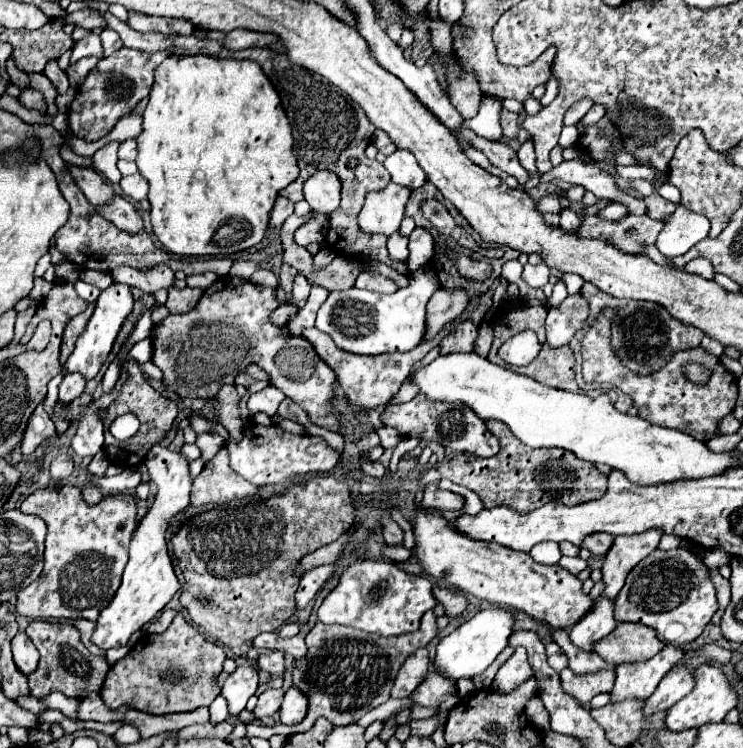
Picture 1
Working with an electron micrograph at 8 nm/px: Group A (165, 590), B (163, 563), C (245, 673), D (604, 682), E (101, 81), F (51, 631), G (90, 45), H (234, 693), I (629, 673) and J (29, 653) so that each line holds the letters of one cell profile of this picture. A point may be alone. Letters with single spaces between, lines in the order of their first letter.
A B
C H
D
E
F
G
I
J

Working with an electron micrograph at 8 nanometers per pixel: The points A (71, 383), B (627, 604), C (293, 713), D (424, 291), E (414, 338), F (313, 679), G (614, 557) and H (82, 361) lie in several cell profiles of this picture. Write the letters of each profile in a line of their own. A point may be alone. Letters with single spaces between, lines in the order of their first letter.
A
B
C
D E
F
G
H

